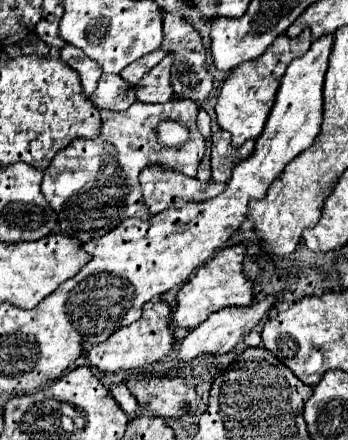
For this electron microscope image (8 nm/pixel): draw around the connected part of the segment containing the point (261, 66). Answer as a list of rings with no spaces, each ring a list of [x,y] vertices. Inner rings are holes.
[[[310,28],[302,30],[302,34],[298,38],[288,38],[286,34],[282,34],[266,48],[266,52],[262,56],[240,64],[228,76],[228,80],[222,84],[222,90],[220,90],[220,96],[218,96],[218,102],[216,102],[218,126],[232,134],[232,144],[236,148],[240,148],[246,140],[250,140],[250,138],[256,140],[260,136],[264,122],[268,118],[268,112],[272,108],[272,102],[274,102],[274,94],[280,86],[280,78],[284,76],[288,64],[294,58],[308,52],[310,44],[312,44]]]

